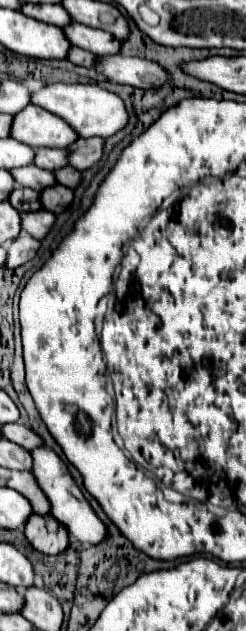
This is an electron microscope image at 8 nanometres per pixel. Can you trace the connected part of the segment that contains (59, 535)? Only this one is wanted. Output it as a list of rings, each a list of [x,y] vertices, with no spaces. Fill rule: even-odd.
[[[30,515],[24,525],[24,533],[30,545],[46,555],[62,553],[68,547],[66,529],[50,515]]]

